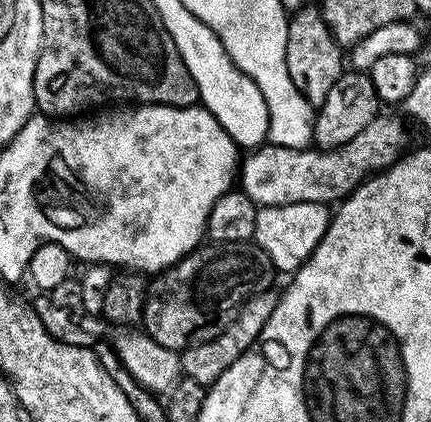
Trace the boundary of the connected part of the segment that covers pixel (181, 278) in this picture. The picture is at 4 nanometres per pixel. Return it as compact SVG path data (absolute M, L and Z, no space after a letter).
M253 241L200 245L147 283L142 330L157 341L157 345L181 353L194 343L204 343L221 334L243 303L268 290L275 278L277 272L273 261L269 261Z

